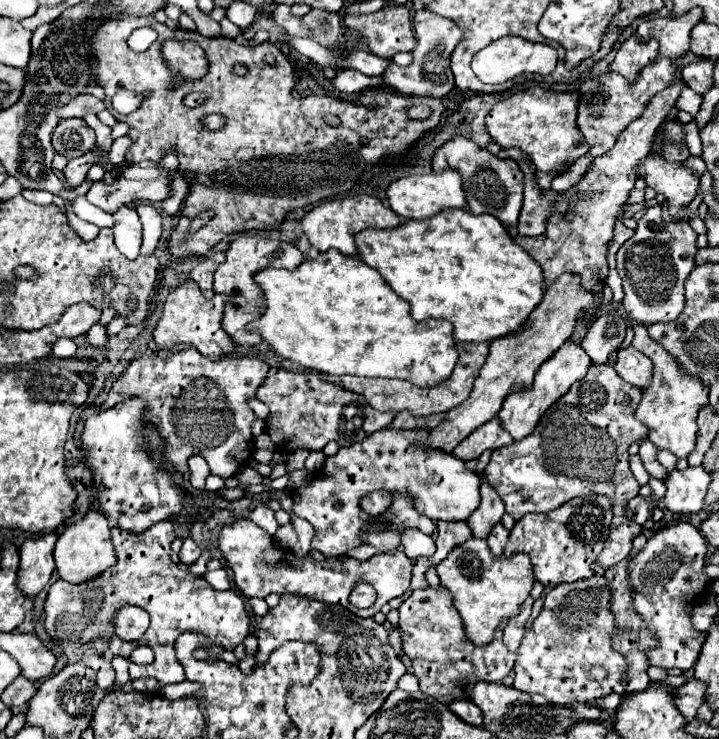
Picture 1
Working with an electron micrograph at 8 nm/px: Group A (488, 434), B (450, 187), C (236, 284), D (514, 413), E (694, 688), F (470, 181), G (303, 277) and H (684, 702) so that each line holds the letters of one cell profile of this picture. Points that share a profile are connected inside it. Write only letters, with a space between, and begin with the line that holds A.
A
B
C
D
E H
F
G

